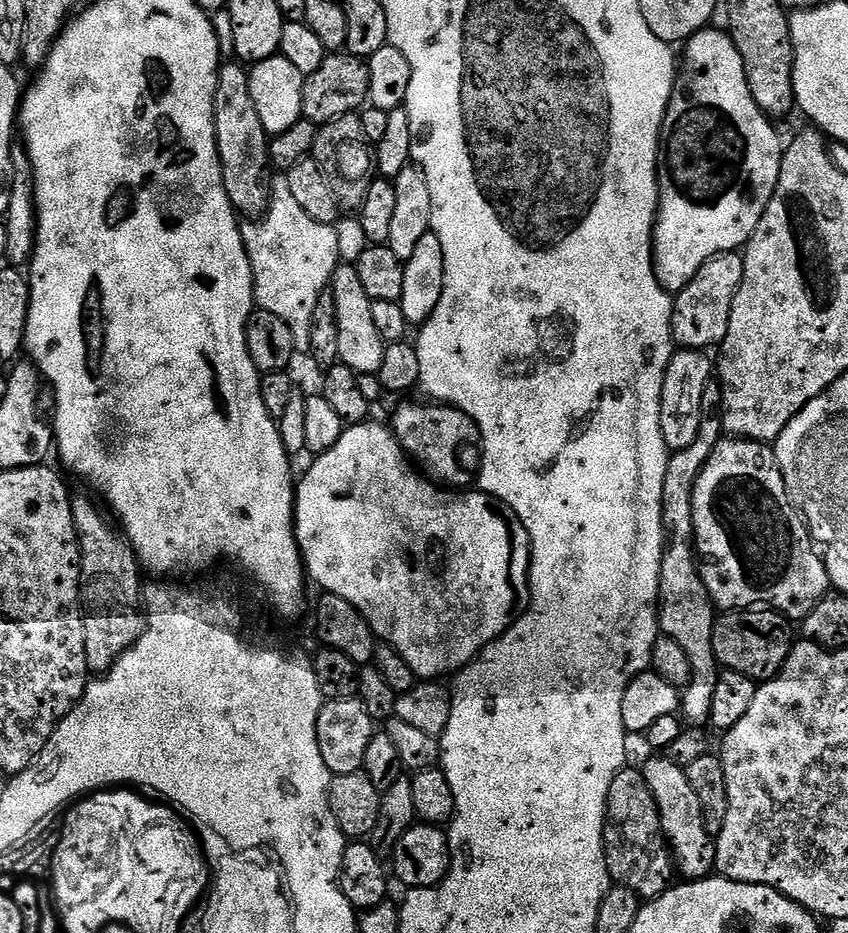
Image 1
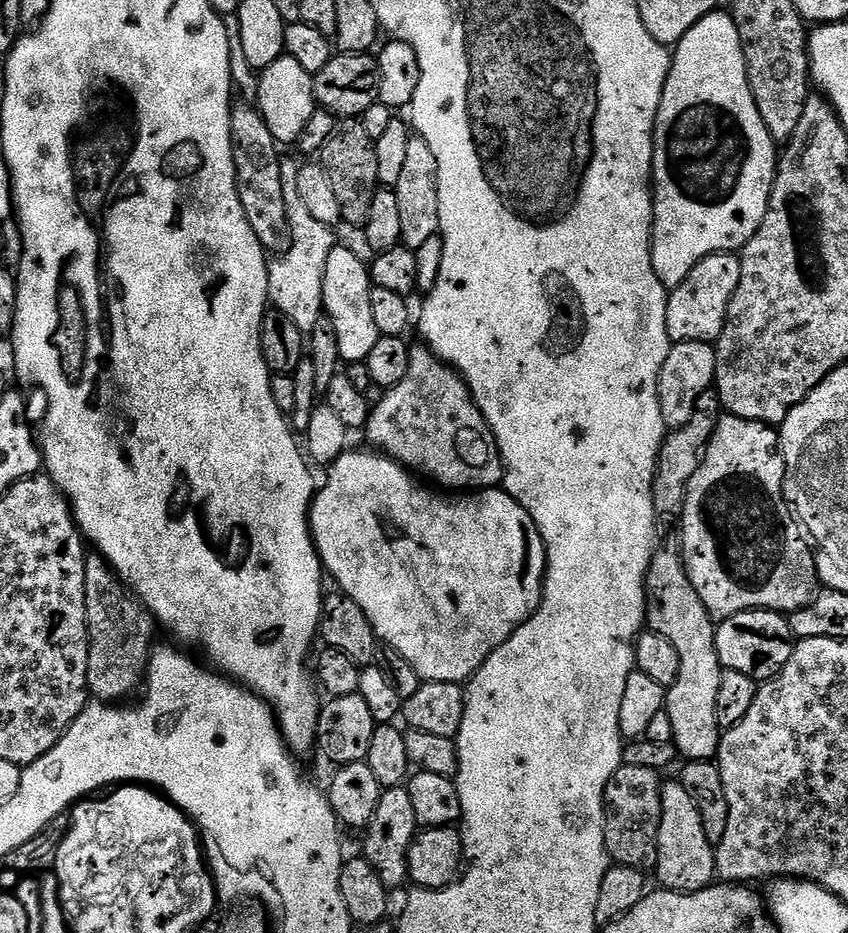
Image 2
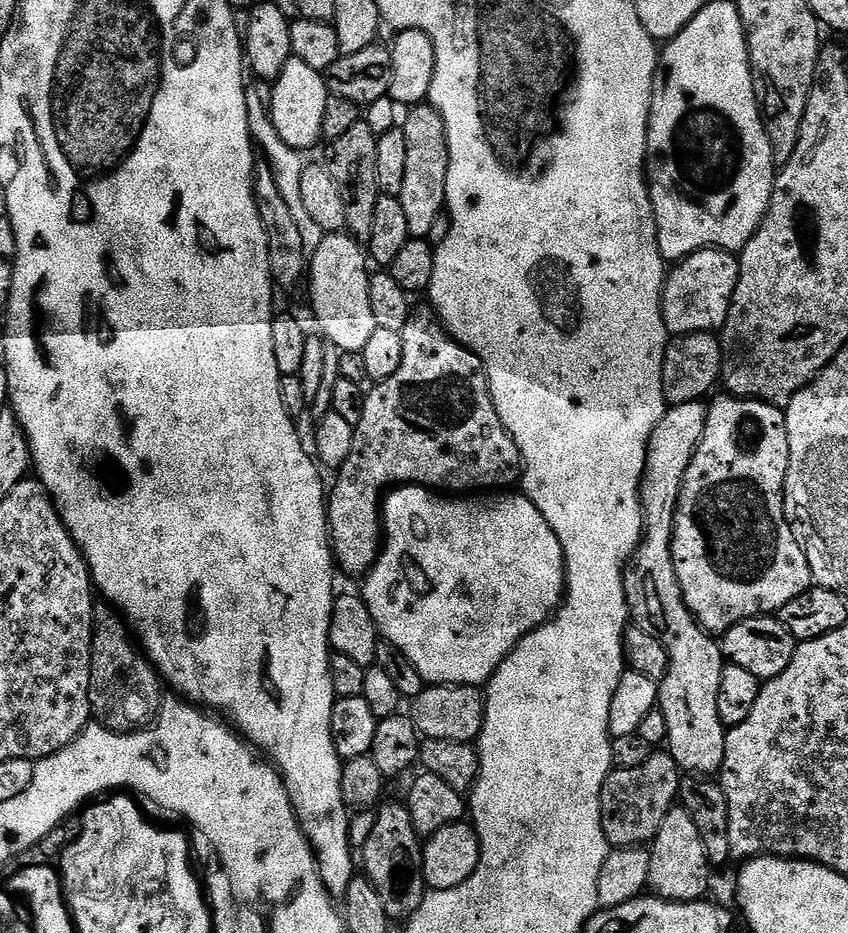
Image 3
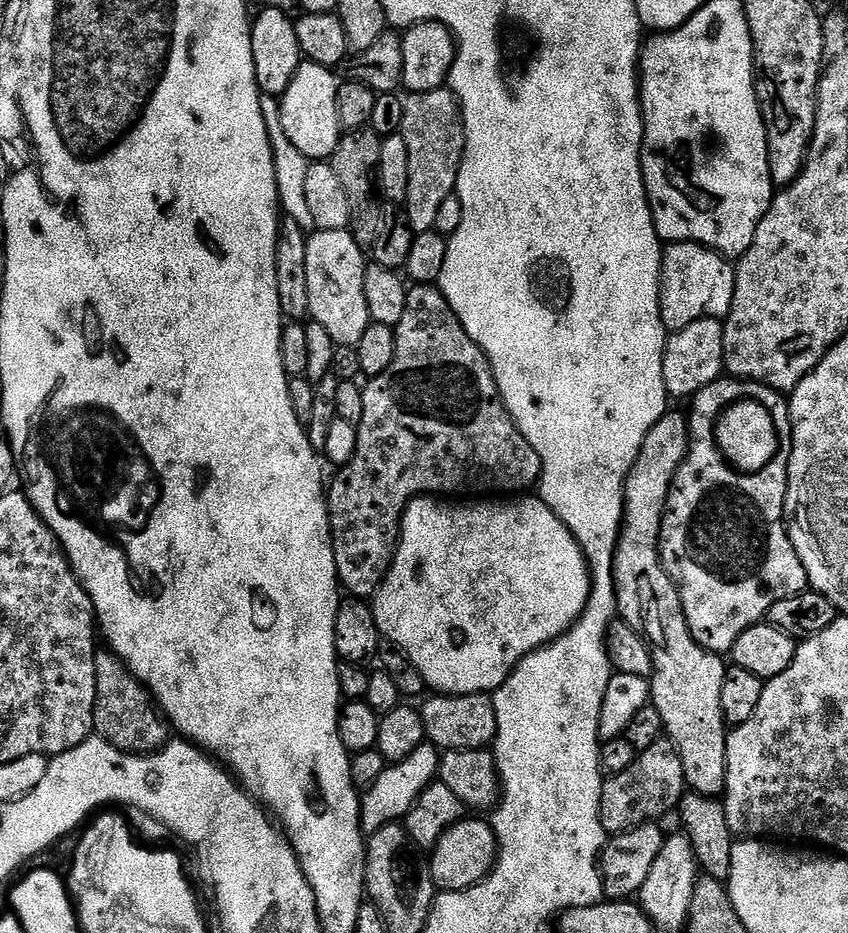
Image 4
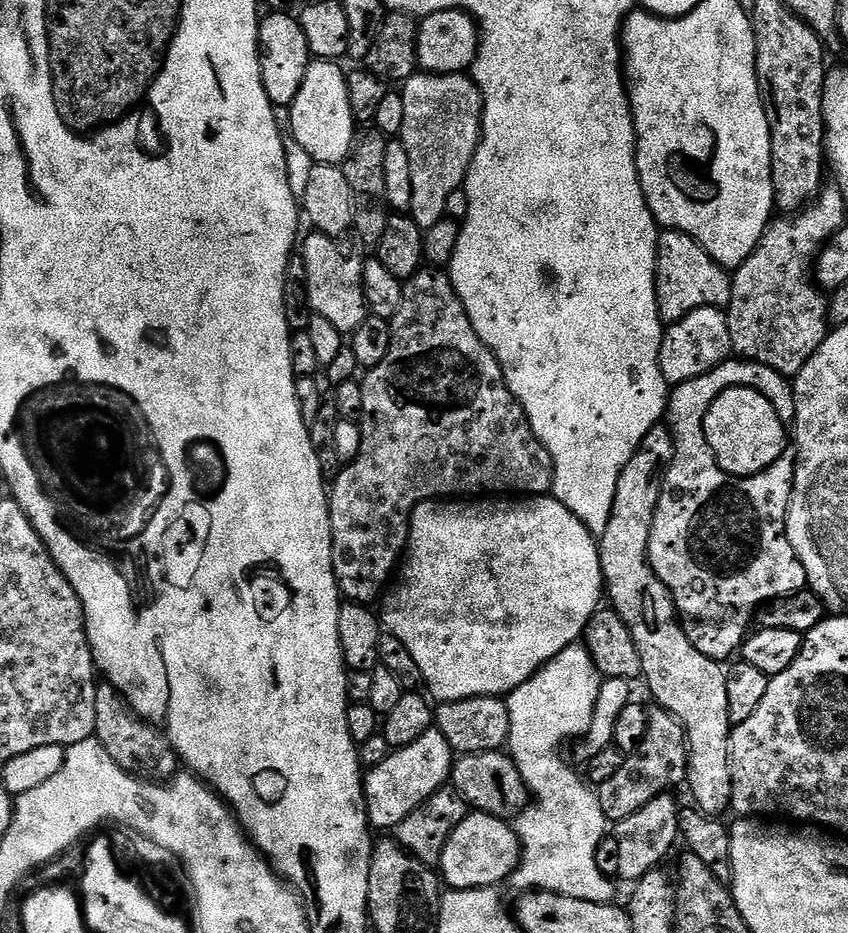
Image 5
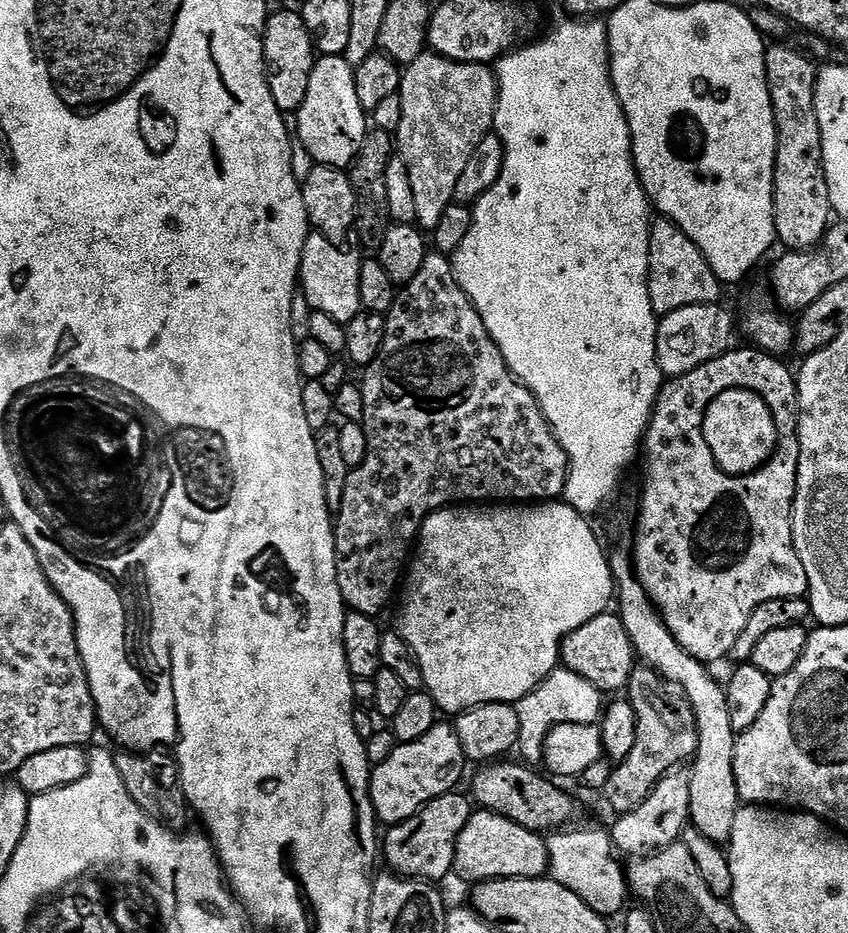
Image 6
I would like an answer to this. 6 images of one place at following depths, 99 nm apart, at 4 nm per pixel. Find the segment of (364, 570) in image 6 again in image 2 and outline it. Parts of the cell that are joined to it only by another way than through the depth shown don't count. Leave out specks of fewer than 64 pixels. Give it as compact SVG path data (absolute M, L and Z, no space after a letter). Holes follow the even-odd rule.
M419 347L412 348L410 370L406 370L406 378L402 378L398 386L387 389L381 395L384 397L372 404L372 413L366 429L368 440L372 443L369 445L413 473L421 477L429 476L424 478L444 490L483 490L501 487L506 471L504 460L496 445L492 427L486 422L482 410L478 410L468 384L455 368L440 361L428 347Z

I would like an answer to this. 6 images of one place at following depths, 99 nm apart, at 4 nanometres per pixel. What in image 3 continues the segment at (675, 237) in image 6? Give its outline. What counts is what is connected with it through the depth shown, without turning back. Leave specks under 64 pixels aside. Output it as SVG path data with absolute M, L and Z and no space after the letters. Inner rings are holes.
M703 248L685 256L673 268L676 269L667 273L664 281L664 299L660 302L664 311L664 325L668 327L669 333L676 338L699 332L719 333L724 327L734 298L734 290L738 286L739 259L733 253L725 252L723 248Z

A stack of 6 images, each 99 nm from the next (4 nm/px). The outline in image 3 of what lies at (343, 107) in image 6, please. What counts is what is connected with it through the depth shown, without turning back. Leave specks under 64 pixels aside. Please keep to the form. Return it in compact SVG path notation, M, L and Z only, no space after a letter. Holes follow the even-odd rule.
M295 58L288 60L282 74L271 85L274 129L283 142L297 150L312 148L321 143L326 118L326 102L330 95L328 81L318 70L310 70L306 62Z

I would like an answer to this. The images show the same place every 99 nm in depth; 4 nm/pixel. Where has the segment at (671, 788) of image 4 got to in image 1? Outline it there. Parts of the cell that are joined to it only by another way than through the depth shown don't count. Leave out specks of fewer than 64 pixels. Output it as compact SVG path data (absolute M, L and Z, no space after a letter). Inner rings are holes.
M625 767L610 782L608 815L604 818L604 853L609 877L619 887L629 888L641 901L657 900L662 893L673 887L674 861L660 831L658 806L652 797L650 786L643 771Z

